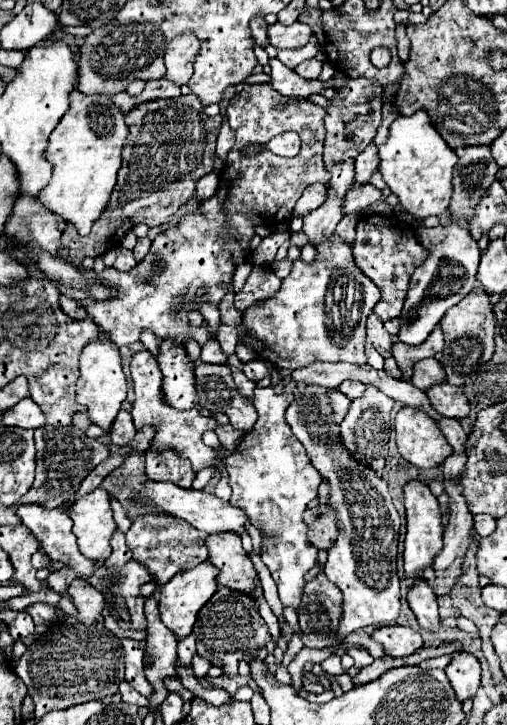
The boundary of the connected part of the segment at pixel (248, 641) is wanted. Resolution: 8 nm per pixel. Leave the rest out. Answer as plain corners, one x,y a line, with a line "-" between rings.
218,586
212,600
208,600
202,606
192,634
196,636
198,656
206,658
208,662
220,660
224,676
228,678
238,676
238,664
246,660
246,654
254,656
260,648
264,648
270,642
270,632
264,618
258,612
256,600
244,592
234,592
226,586

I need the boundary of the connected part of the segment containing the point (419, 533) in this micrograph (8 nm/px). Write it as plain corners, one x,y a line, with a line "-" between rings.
410,482
404,488
404,506
406,506
406,540
404,540
404,570
412,578
412,584
420,580
424,568
434,564
434,556
442,550
442,524
440,524
440,506
432,496
430,488
422,482

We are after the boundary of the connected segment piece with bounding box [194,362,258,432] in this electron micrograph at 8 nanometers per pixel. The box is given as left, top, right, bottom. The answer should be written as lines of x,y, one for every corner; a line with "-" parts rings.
200,362
194,368
196,392
200,406
210,412
226,414
230,424
238,430
250,432
256,422
256,408
242,396
232,380
232,370
228,364
206,364

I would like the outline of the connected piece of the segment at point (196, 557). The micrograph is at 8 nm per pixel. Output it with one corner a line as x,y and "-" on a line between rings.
150,512
144,516
138,516
130,530
126,532
128,548
132,550
132,558
146,566
146,570
152,576
152,582
156,588
166,584
178,570
190,570
202,562
208,560
208,548
204,544
206,532
196,530
194,526
186,524
186,520
178,520
176,516
164,514
164,512

